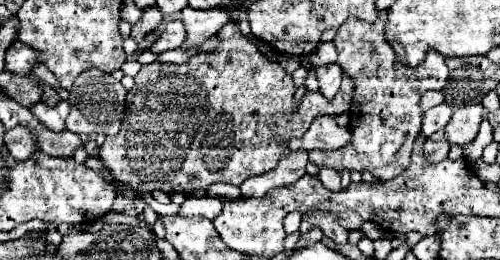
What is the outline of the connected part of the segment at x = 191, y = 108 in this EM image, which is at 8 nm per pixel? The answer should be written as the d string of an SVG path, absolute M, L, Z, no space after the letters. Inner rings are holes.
M233 23L225 25L215 37L217 37L217 49L215 51L201 51L201 53L193 55L187 63L181 63L181 65L177 65L177 63L149 63L149 65L143 65L141 71L135 75L135 87L131 91L127 91L123 125L121 125L121 129L119 129L119 133L115 137L105 137L105 143L99 149L99 157L113 171L113 177L117 181L131 185L137 191L155 191L155 189L159 189L159 191L165 191L165 193L173 193L173 191L177 191L177 193L191 193L193 189L205 191L211 183L217 183L217 181L223 181L223 183L229 183L229 185L241 185L247 177L265 173L267 169L273 169L277 165L279 157L283 153L289 153L289 149L283 145L283 141L287 141L291 137L301 137L307 131L307 125L311 125L313 117L317 117L317 115L339 115L343 111L349 111L351 93L353 93L353 81L351 81L349 75L343 75L341 89L339 89L339 93L337 93L333 103L323 99L323 95L319 91L317 93L307 91L303 95L301 103L299 103L299 109L293 111L297 87L293 83L293 77L277 61L267 59L265 55L261 55L261 51L249 39L245 39Z

